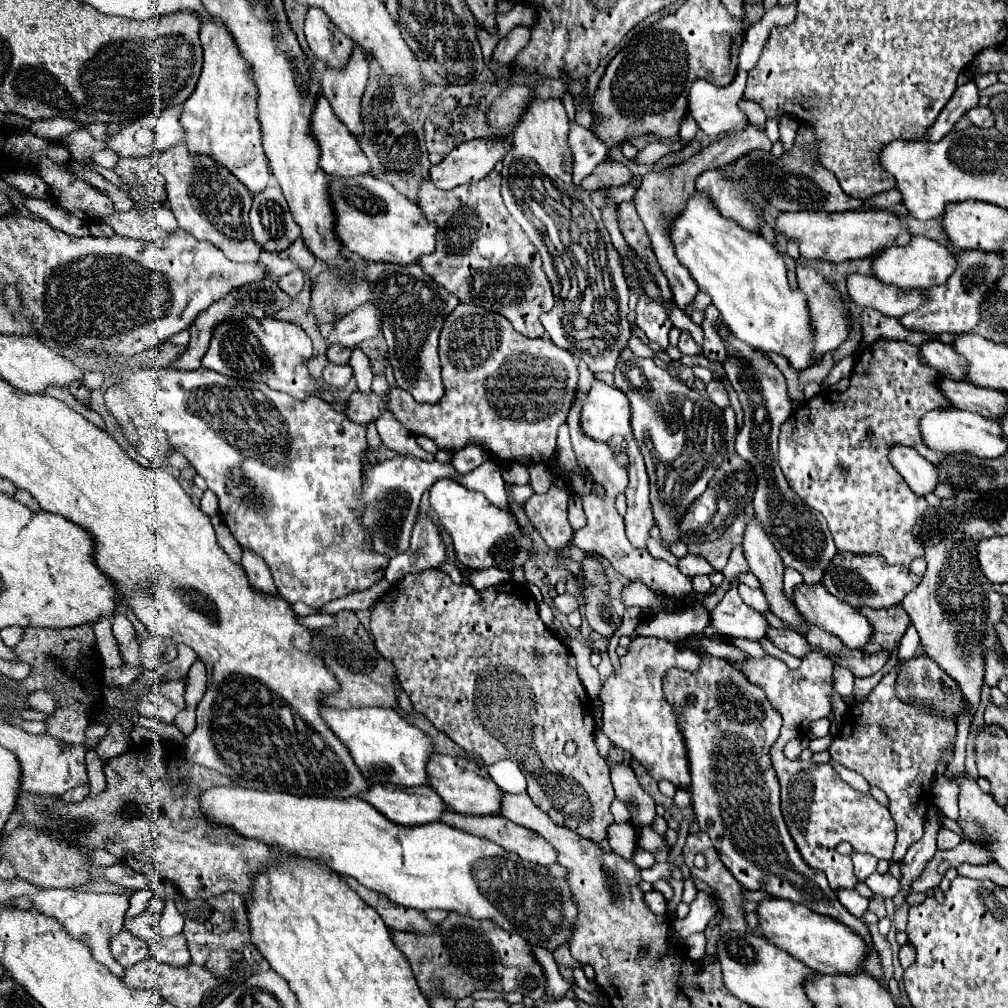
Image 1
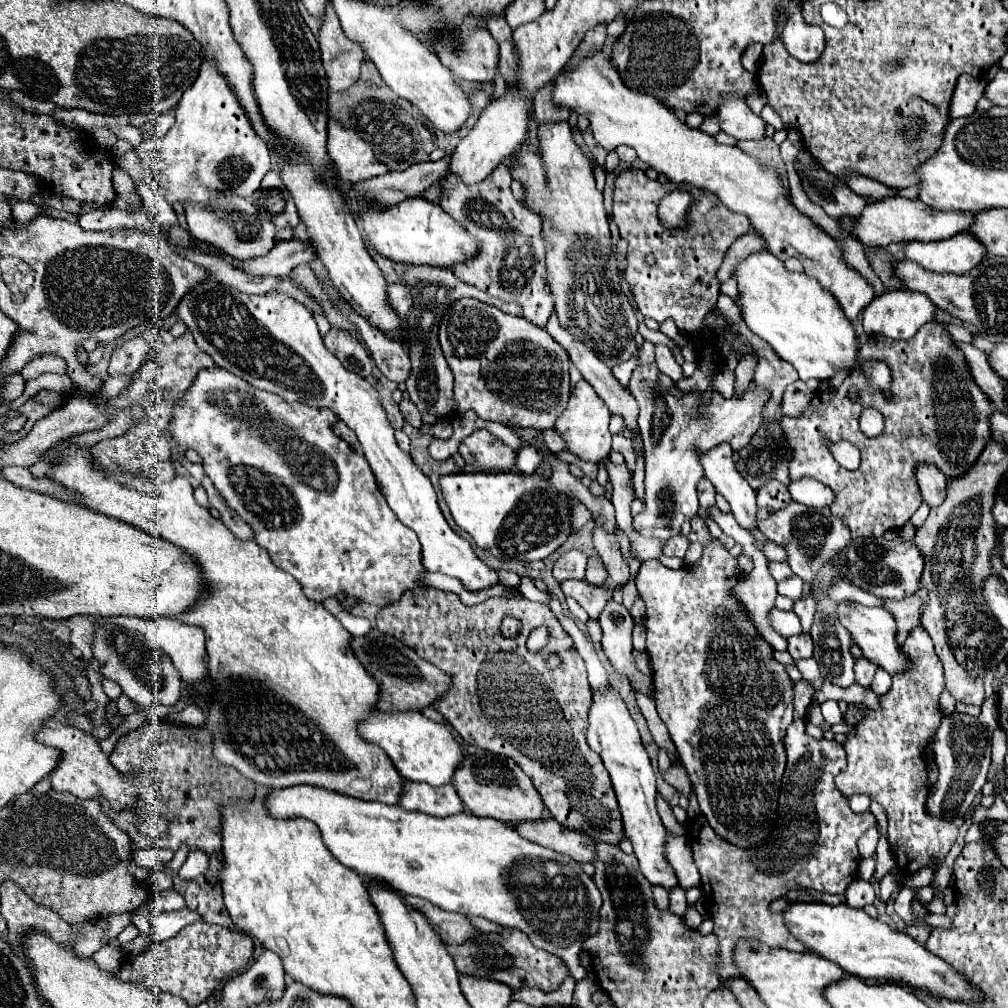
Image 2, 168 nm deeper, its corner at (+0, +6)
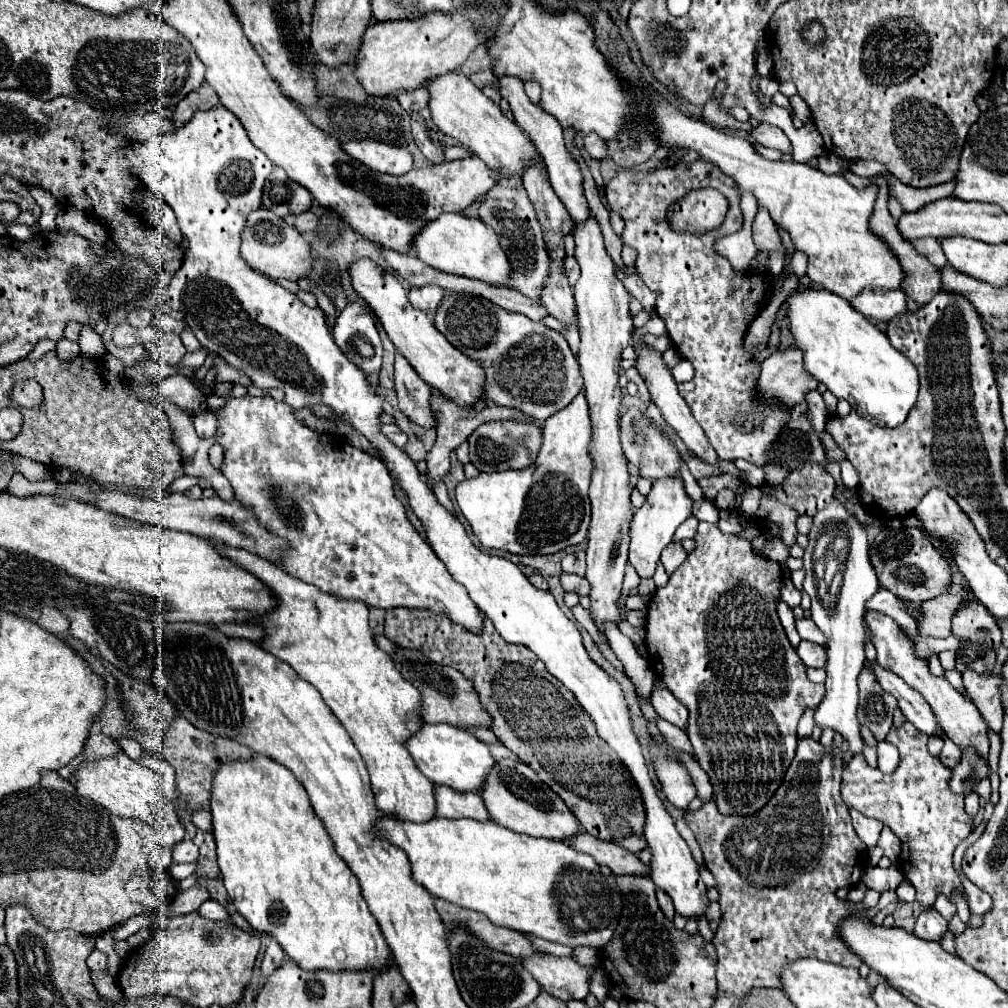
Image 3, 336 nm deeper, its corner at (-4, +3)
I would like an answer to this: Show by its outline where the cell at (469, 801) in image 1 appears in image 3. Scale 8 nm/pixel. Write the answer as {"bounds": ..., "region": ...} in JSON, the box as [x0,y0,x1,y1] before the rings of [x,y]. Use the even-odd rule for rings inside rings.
{"bounds":[480,759,582,839],"region":[[[504,759],[496,763],[496,769],[488,775],[484,789],[480,791],[488,813],[496,823],[516,833],[532,835],[532,837],[548,837],[548,839],[570,839],[582,831],[578,819],[568,809],[568,805],[554,793],[526,763]]]}

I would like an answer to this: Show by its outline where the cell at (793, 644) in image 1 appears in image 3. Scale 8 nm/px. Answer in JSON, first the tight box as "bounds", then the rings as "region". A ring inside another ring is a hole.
{"bounds":[796,641,826,667],"region":[[[800,641],[796,651],[806,667],[824,667],[826,665],[826,651],[824,651],[824,647],[820,647],[816,643]]]}

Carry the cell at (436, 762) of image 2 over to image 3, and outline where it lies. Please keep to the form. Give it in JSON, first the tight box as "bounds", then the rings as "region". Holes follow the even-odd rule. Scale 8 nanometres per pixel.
{"bounds":[406,725,496,791],"region":[[[424,725],[412,739],[406,741],[416,767],[436,785],[448,785],[456,791],[480,791],[490,769],[496,765],[488,745],[478,741],[468,729],[454,725]]]}

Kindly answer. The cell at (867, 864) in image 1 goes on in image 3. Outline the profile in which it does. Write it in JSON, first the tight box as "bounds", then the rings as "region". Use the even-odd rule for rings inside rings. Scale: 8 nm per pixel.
{"bounds":[848,807,884,849],"region":[[[852,807],[848,811],[850,811],[850,817],[852,817],[852,825],[854,825],[858,837],[866,843],[866,847],[870,849],[872,845],[876,845],[884,823],[878,821],[878,819],[872,819],[872,817],[864,817],[860,811],[856,811]]]}

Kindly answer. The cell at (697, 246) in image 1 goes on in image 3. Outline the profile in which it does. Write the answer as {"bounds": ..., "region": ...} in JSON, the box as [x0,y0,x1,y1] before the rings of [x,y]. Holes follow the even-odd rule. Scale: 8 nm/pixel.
{"bounds":[788,289,920,427],"region":[[[812,289],[794,291],[788,303],[788,327],[796,339],[796,347],[804,351],[808,373],[824,383],[838,399],[846,399],[860,415],[874,417],[886,427],[904,423],[920,387],[914,363],[896,351],[874,323],[856,313],[836,293]]]}

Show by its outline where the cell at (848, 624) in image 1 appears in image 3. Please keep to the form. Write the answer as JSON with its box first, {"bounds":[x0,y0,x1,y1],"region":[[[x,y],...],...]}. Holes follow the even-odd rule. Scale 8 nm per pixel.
{"bounds":[868,611,990,765],"region":[[[868,611],[868,625],[870,625],[870,631],[872,631],[870,639],[876,645],[876,661],[880,665],[884,665],[884,669],[892,669],[898,677],[902,677],[904,681],[908,681],[908,685],[912,685],[916,691],[922,693],[922,697],[932,707],[932,711],[938,719],[938,725],[944,729],[948,739],[952,739],[960,749],[974,747],[976,755],[988,765],[988,753],[990,753],[988,727],[986,727],[978,707],[968,697],[960,695],[944,677],[930,675],[928,663],[914,655],[914,647],[910,645],[910,641],[902,633],[900,625],[890,615],[884,615],[880,611]]]}

